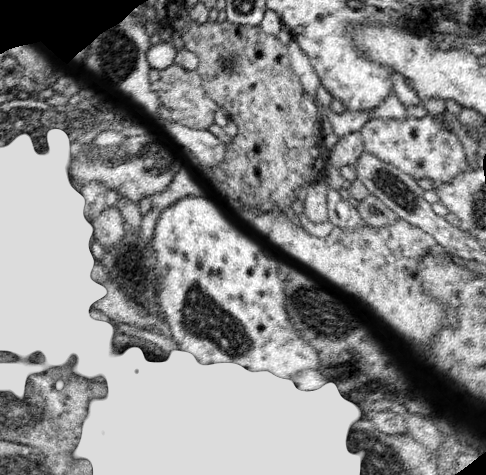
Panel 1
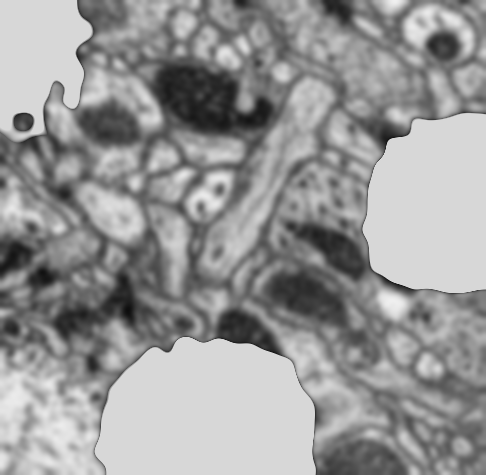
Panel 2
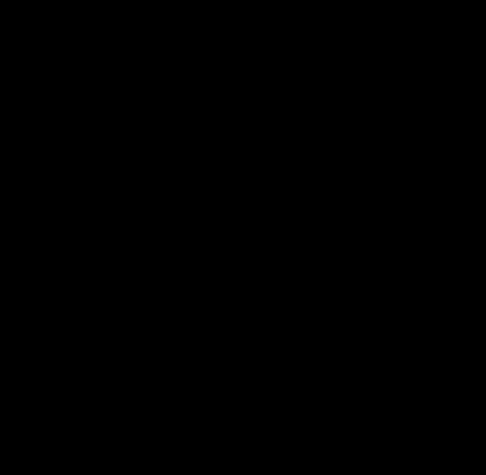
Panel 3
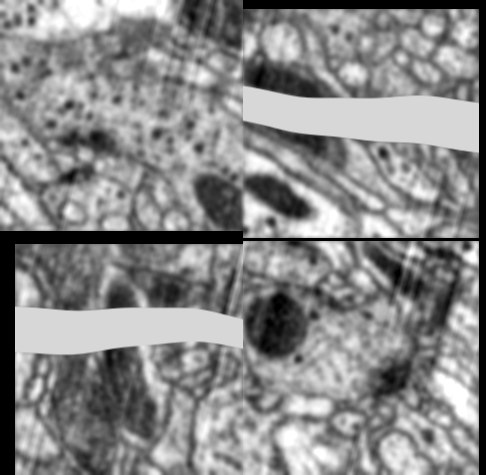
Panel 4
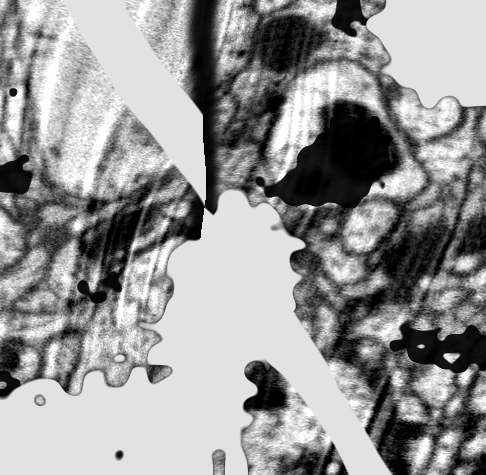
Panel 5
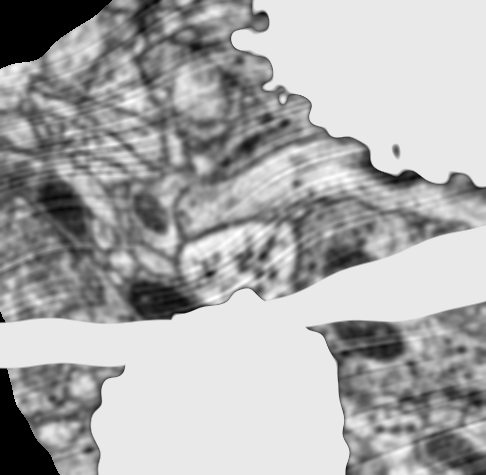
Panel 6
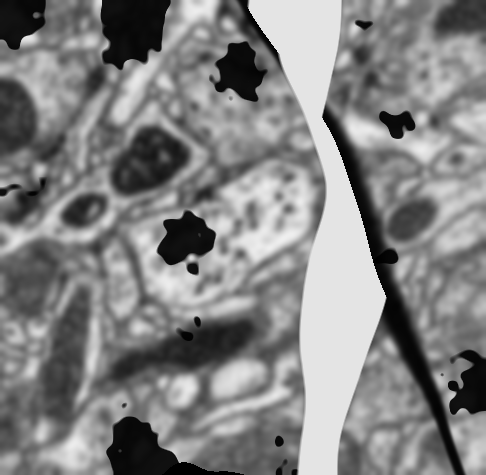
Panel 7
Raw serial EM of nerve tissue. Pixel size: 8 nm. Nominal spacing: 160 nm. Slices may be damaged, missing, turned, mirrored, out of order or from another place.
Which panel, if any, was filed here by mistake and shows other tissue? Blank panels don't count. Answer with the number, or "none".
5

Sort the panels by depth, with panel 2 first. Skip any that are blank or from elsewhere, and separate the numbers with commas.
2, 6, 1, 4, 7

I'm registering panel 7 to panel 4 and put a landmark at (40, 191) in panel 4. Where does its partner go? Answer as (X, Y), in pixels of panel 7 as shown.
(216, 8)

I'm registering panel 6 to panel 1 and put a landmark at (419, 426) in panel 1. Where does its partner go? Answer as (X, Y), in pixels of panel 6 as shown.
(482, 419)

